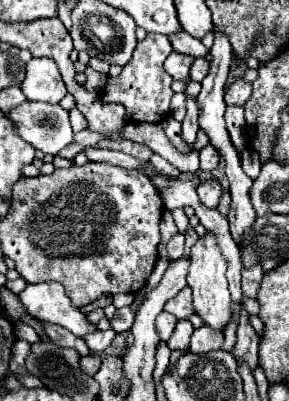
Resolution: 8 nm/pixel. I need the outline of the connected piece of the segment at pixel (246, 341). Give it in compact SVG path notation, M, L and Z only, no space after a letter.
M242 306L240 324L238 324L238 340L236 340L236 346L234 346L232 354L236 358L242 358L254 370L258 366L258 342L260 342L260 338L256 336L248 318L250 318L250 314Z

